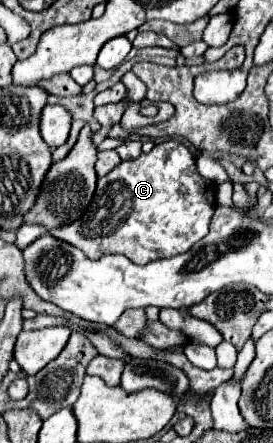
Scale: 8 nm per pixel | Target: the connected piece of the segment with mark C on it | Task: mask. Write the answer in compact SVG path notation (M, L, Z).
M167 140L167 142L155 144L155 148L153 148L149 154L141 154L141 156L135 158L135 160L125 160L125 162L121 162L117 168L113 168L109 174L101 176L101 178L97 180L97 192L95 192L95 196L93 196L93 200L91 200L87 212L85 212L79 220L75 220L73 224L63 226L63 228L57 228L51 236L59 238L59 240L65 240L65 242L69 242L69 244L73 244L73 246L77 246L79 250L83 250L83 254L85 254L87 258L101 258L101 256L107 256L107 254L123 254L123 256L127 256L129 260L133 260L135 264L147 264L147 262L151 262L151 260L155 260L155 258L173 258L173 256L177 256L177 254L183 254L183 252L187 252L195 242L199 242L203 236L207 236L213 210L215 210L215 184L211 184L209 180L203 180L203 178L197 174L197 170L195 170L195 156L189 152L189 148L187 148L185 144L181 144L179 140Z

